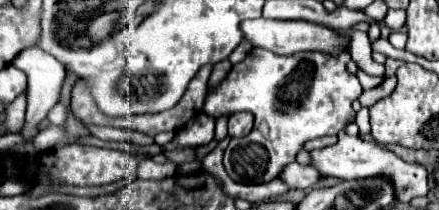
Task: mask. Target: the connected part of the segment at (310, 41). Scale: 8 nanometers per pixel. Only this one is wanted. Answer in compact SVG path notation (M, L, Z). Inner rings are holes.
M257 18L257 20L245 20L241 24L241 30L247 40L253 42L253 46L267 48L275 54L295 54L295 52L323 52L329 56L339 56L345 52L351 44L349 32L337 32L333 28L327 28L323 24L307 22L307 20L289 20L289 22L279 22L279 20L267 20L267 18Z

